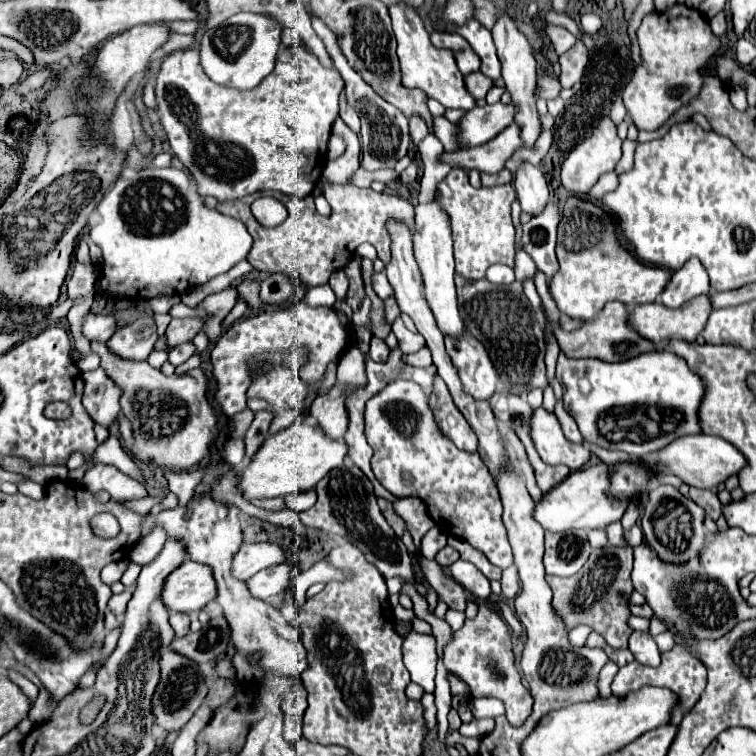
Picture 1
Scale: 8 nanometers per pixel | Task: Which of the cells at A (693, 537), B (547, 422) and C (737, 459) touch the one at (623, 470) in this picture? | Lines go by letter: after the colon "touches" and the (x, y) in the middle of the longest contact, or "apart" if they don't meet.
A: touches (648, 492)
B: touches (581, 467)
C: touches (659, 463)

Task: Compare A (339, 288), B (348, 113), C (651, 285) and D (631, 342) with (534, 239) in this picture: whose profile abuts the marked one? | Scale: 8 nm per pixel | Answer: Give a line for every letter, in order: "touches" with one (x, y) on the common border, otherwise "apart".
A: apart
B: apart
C: touches (555, 244)
D: touches (543, 274)

